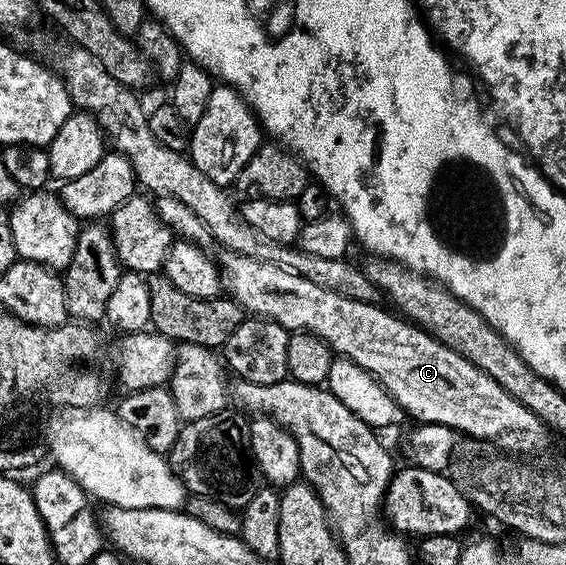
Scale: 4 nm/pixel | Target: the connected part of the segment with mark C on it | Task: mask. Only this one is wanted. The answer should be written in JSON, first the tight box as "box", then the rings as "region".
{"box":[216,249,548,456],"region":[[[223,249],[220,254],[222,255],[217,255],[216,261],[220,267],[225,293],[239,302],[247,315],[271,318],[288,331],[305,332],[324,339],[335,355],[360,364],[360,368],[370,373],[396,400],[403,415],[410,417],[411,414],[415,423],[440,424],[459,435],[467,434],[470,440],[481,440],[487,444],[495,442],[499,451],[509,452],[514,456],[530,456],[533,450],[545,448],[548,429],[540,416],[536,416],[536,412],[524,408],[524,404],[520,404],[520,400],[500,388],[500,384],[496,384],[496,380],[492,380],[488,372],[476,368],[476,364],[469,362],[463,354],[452,352],[452,348],[448,348],[443,342],[436,340],[433,334],[415,326],[413,322],[389,309],[381,310],[381,305],[338,295],[314,284],[312,280],[306,280],[296,271],[277,266],[276,263],[250,259],[227,249]]]}

